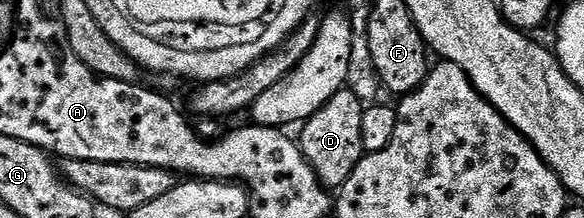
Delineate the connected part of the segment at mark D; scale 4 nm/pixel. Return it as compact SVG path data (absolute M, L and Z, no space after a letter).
M348 87L332 95L331 99L312 118L300 126L299 144L303 155L321 180L322 185L330 191L340 190L343 183L355 171L365 153L363 147L363 115L366 106Z

